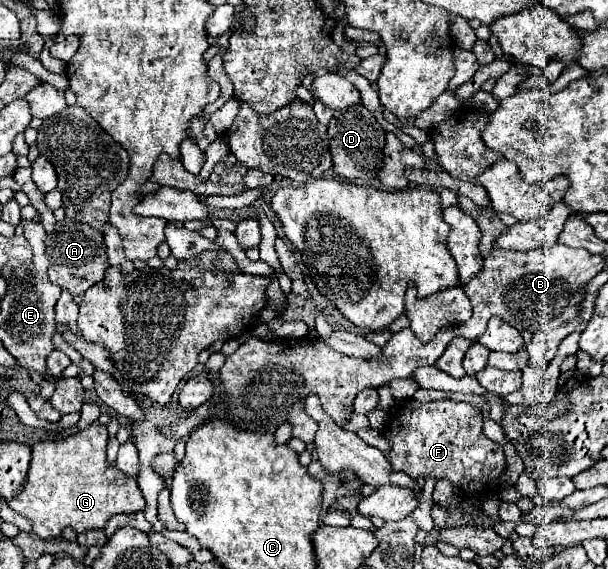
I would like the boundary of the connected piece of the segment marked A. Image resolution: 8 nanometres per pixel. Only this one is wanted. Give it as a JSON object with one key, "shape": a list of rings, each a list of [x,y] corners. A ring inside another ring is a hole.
{"shape":[[[64,217],[62,221],[56,221],[54,229],[46,235],[44,243],[46,243],[46,255],[50,259],[50,269],[48,269],[50,281],[70,291],[72,295],[82,295],[86,289],[102,281],[106,269],[110,267],[106,257],[104,235],[86,223],[74,221],[72,217]]]}

